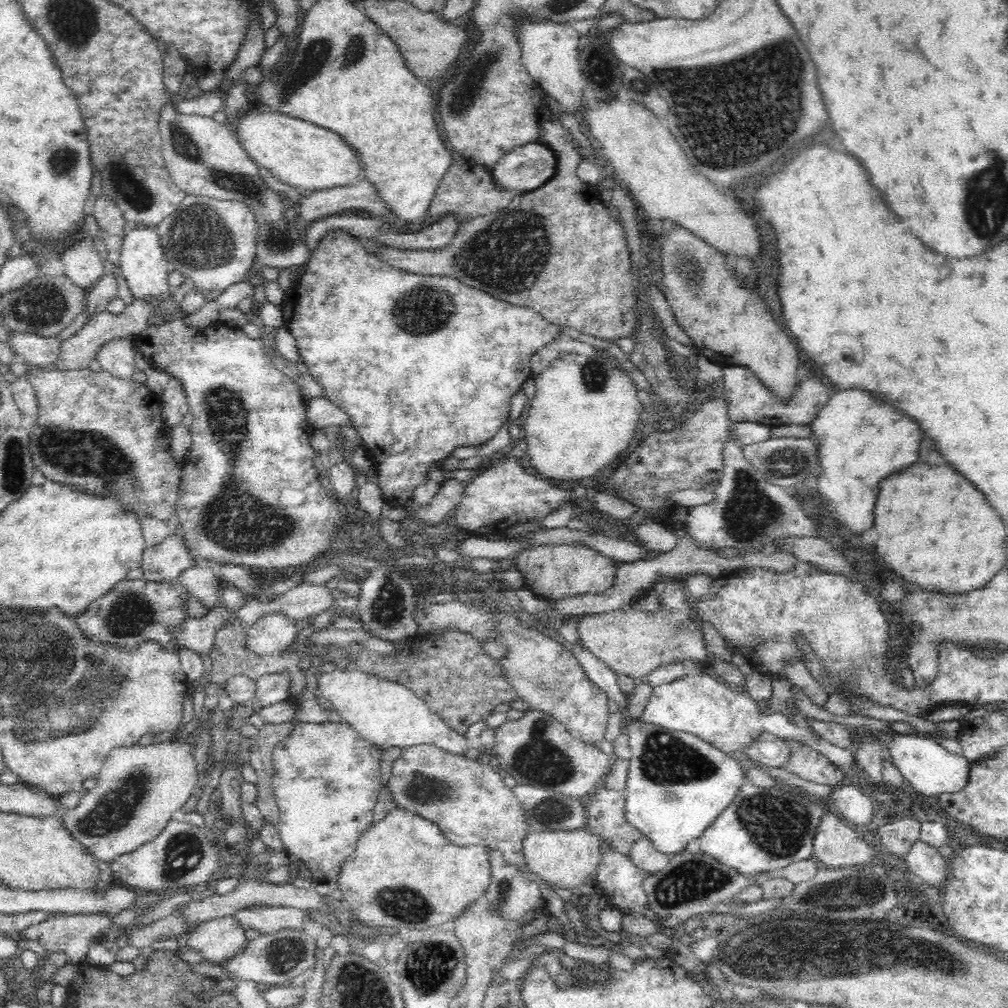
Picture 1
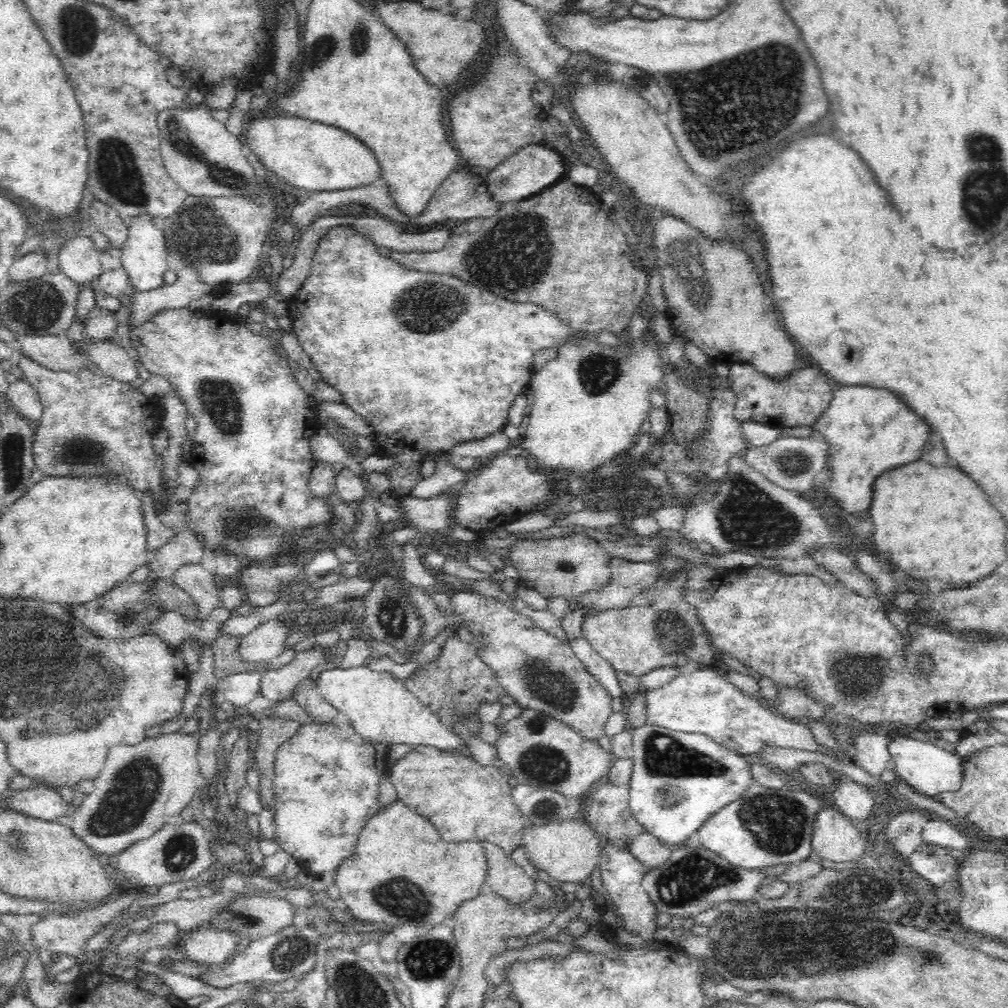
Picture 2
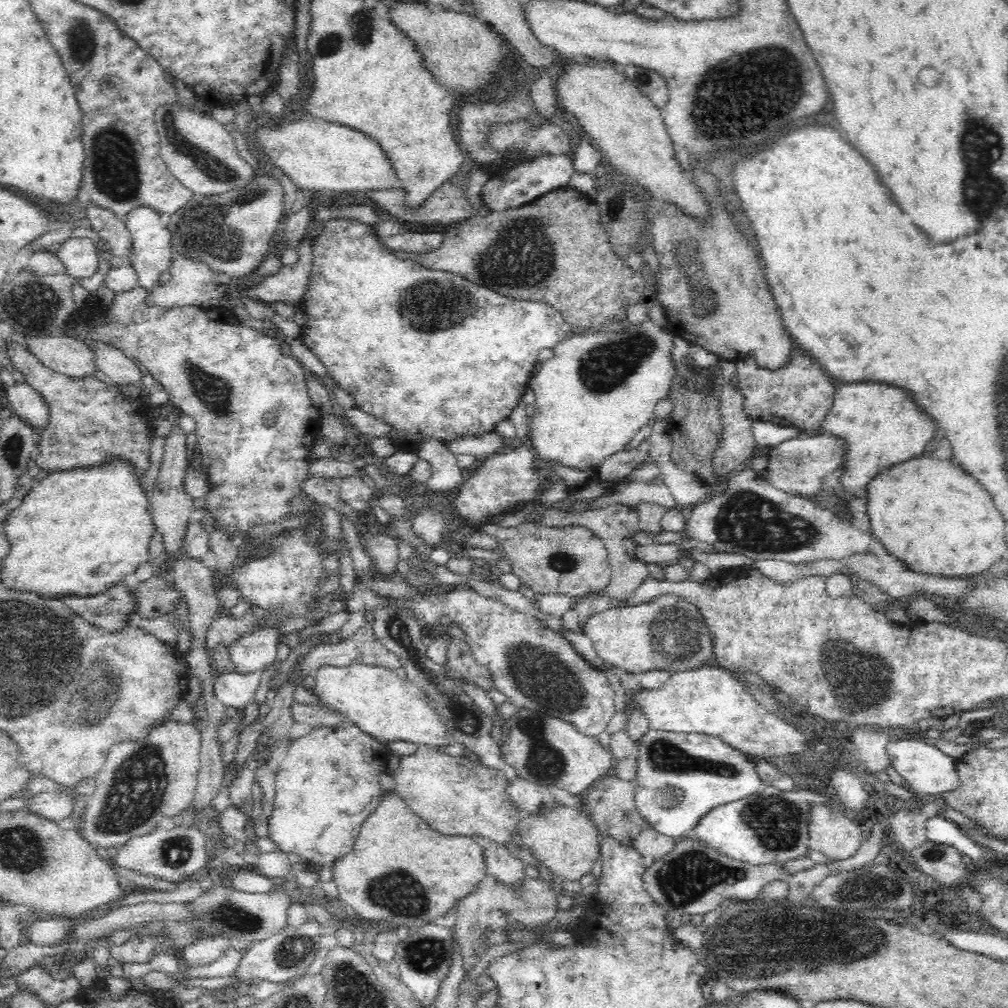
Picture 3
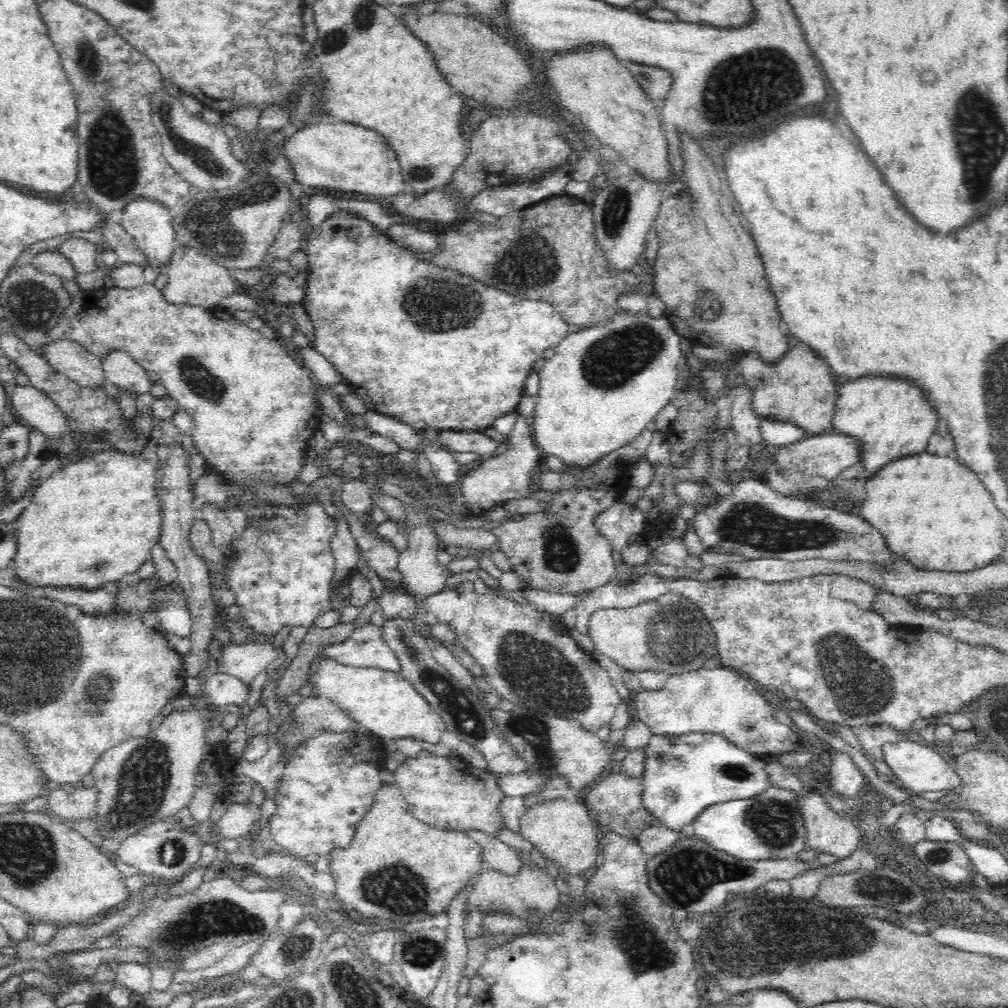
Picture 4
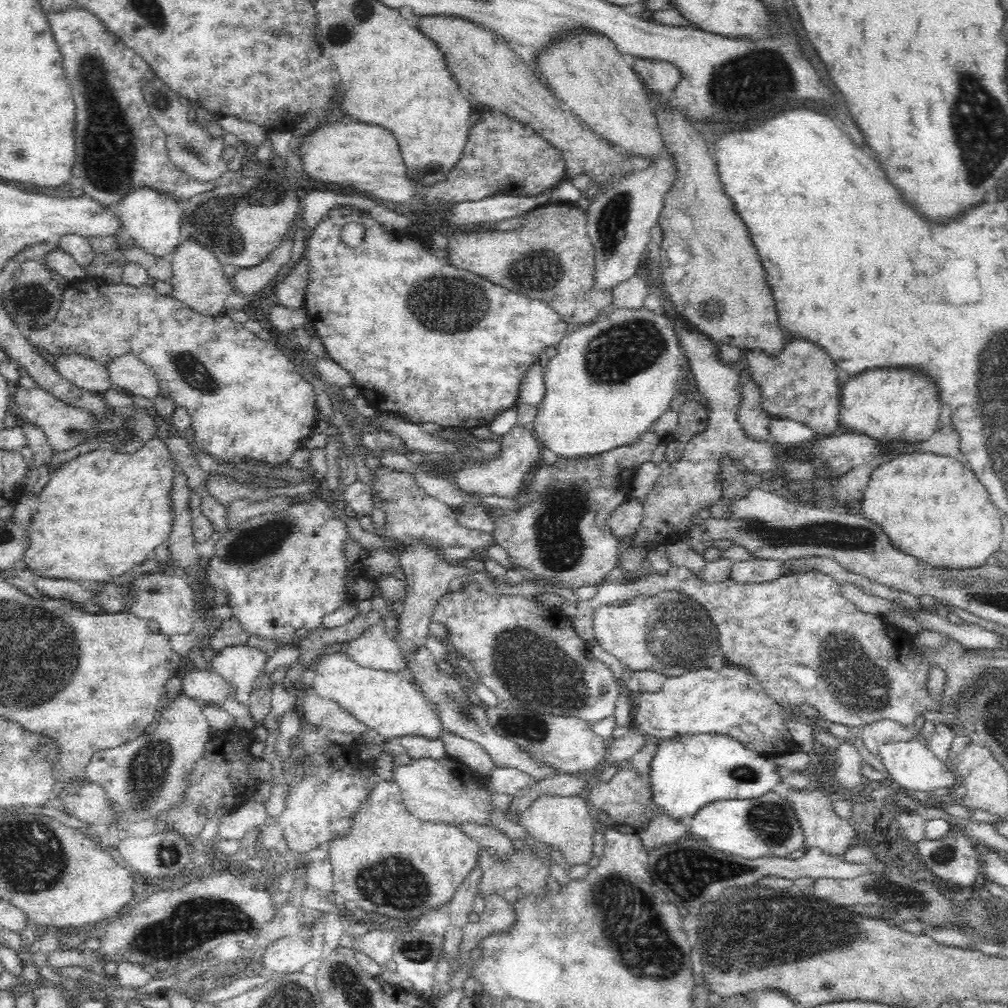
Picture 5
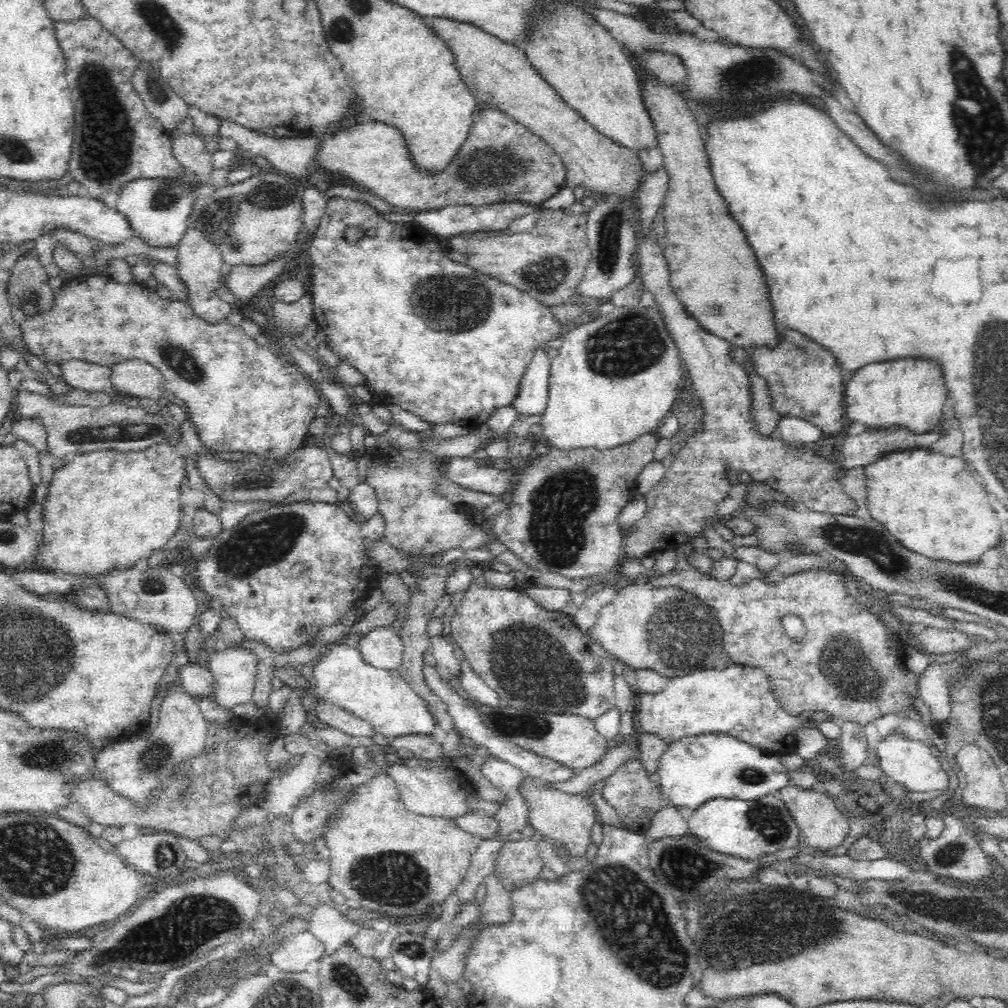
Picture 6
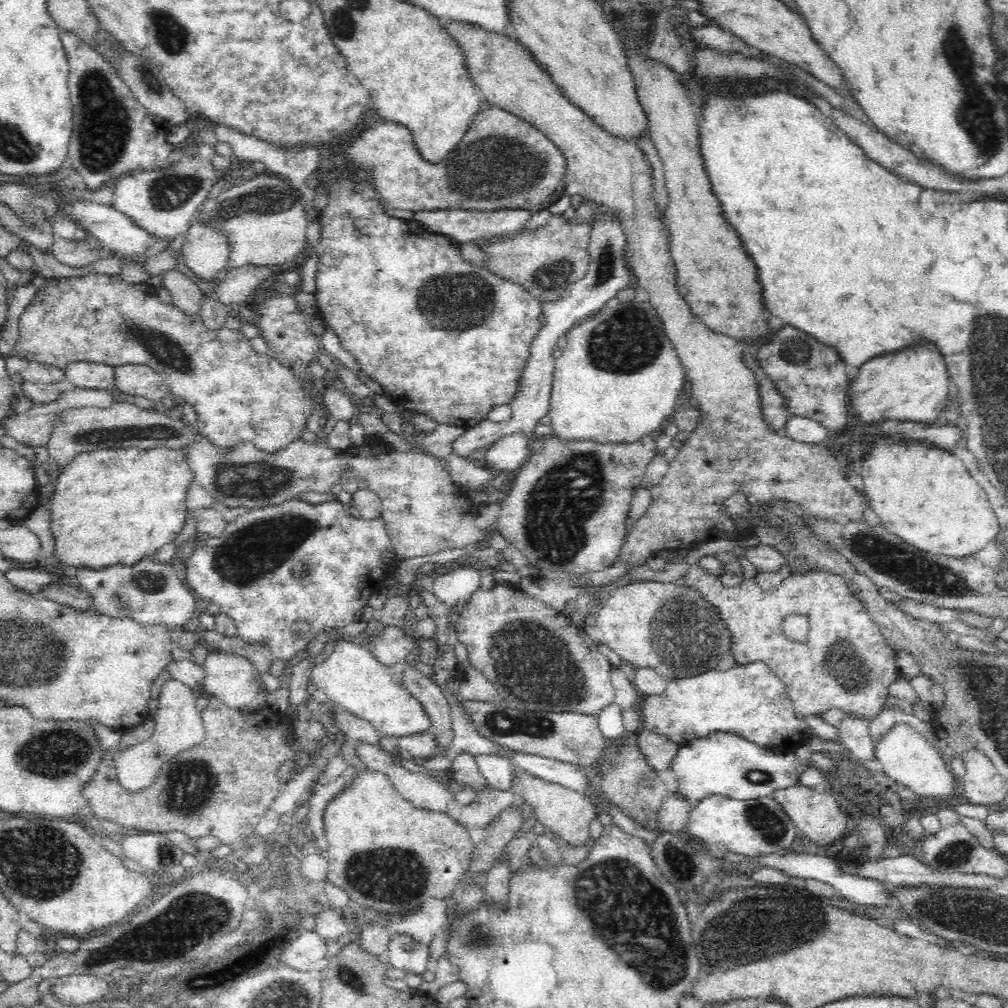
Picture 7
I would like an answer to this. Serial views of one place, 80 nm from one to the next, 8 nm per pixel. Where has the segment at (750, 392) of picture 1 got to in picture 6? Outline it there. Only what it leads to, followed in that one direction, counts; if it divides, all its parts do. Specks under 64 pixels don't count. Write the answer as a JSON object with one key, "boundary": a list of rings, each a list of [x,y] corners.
{"boundary":[[[786,332],[786,344],[782,344],[780,348],[764,348],[760,350],[764,352],[762,356],[756,352],[758,358],[752,358],[756,373],[766,379],[766,385],[770,389],[770,397],[772,397],[772,409],[776,409],[783,417],[794,417],[804,419],[810,424],[814,424],[824,435],[832,435],[838,432],[844,426],[845,411],[844,398],[845,388],[842,384],[842,367],[839,366],[832,351],[826,346],[818,346],[818,342],[812,342],[810,338],[806,338],[804,334]]]}

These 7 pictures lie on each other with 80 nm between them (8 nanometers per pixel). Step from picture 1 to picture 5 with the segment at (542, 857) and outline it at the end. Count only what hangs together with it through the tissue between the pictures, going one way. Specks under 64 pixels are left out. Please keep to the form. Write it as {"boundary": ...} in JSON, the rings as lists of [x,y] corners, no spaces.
{"boundary":[[[540,795],[522,812],[518,823],[526,829],[527,836],[544,842],[549,848],[559,849],[566,859],[567,868],[575,864],[592,864],[597,858],[593,854],[593,838],[599,823],[587,798],[582,795]]]}

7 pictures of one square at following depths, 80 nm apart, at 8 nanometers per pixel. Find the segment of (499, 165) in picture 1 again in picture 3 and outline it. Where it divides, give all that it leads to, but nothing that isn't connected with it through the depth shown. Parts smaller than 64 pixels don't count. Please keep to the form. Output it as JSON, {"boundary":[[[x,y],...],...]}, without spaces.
{"boundary":[[[546,154],[546,156],[522,158],[522,162],[516,162],[512,168],[506,168],[506,170],[492,175],[485,182],[481,190],[481,202],[495,212],[519,208],[525,204],[531,204],[530,202],[534,202],[545,194],[566,188],[569,186],[569,180],[574,172],[571,154]]]}

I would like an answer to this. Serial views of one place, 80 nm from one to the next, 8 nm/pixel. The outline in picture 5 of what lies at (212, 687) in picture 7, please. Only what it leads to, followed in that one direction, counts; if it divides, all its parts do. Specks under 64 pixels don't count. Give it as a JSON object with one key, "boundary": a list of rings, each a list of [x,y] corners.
{"boundary":[[[233,645],[225,647],[215,653],[214,658],[212,658],[211,670],[217,672],[224,680],[226,680],[226,682],[229,682],[231,686],[233,686],[234,694],[230,696],[230,699],[234,699],[241,704],[249,706],[251,692],[255,688],[257,676],[261,673],[262,668],[264,668],[264,664],[267,663],[268,659],[266,653],[256,647]]]}

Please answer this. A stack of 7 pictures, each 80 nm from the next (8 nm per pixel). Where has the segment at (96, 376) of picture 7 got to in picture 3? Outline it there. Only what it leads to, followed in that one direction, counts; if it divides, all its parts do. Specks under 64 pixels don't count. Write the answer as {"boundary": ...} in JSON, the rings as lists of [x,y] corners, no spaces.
{"boundary":[[[58,335],[27,338],[26,347],[44,366],[68,377],[87,378],[96,368],[94,353],[78,338]]]}

